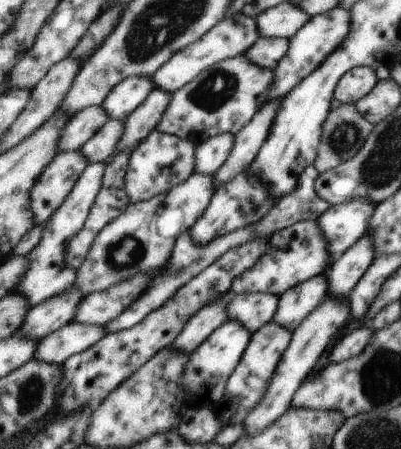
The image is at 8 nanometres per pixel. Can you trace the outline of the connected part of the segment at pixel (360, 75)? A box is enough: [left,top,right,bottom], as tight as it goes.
[333,66,376,104]

